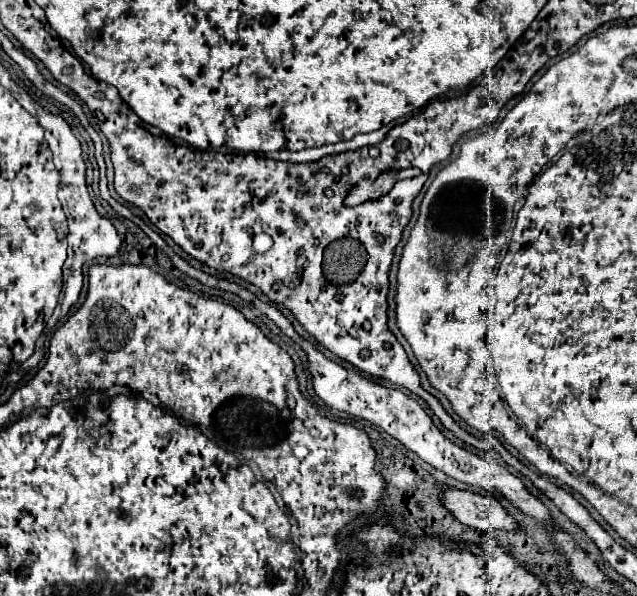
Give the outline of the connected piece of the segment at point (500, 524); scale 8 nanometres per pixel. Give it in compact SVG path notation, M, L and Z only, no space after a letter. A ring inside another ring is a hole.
M447 489L443 493L443 503L455 515L455 519L479 531L519 529L517 521L503 509L503 505L493 495L479 495L471 491Z

